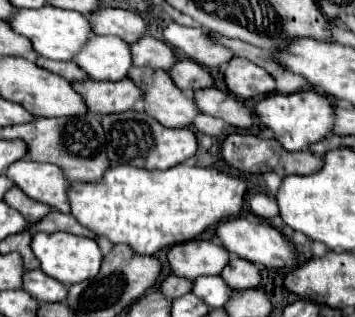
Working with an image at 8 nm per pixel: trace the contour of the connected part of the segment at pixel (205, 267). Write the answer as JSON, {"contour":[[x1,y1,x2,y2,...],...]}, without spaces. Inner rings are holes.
{"contour":[[191,240,183,246,171,246,167,262,175,276,195,280,197,276,219,274,229,262,229,252,211,240]]}

